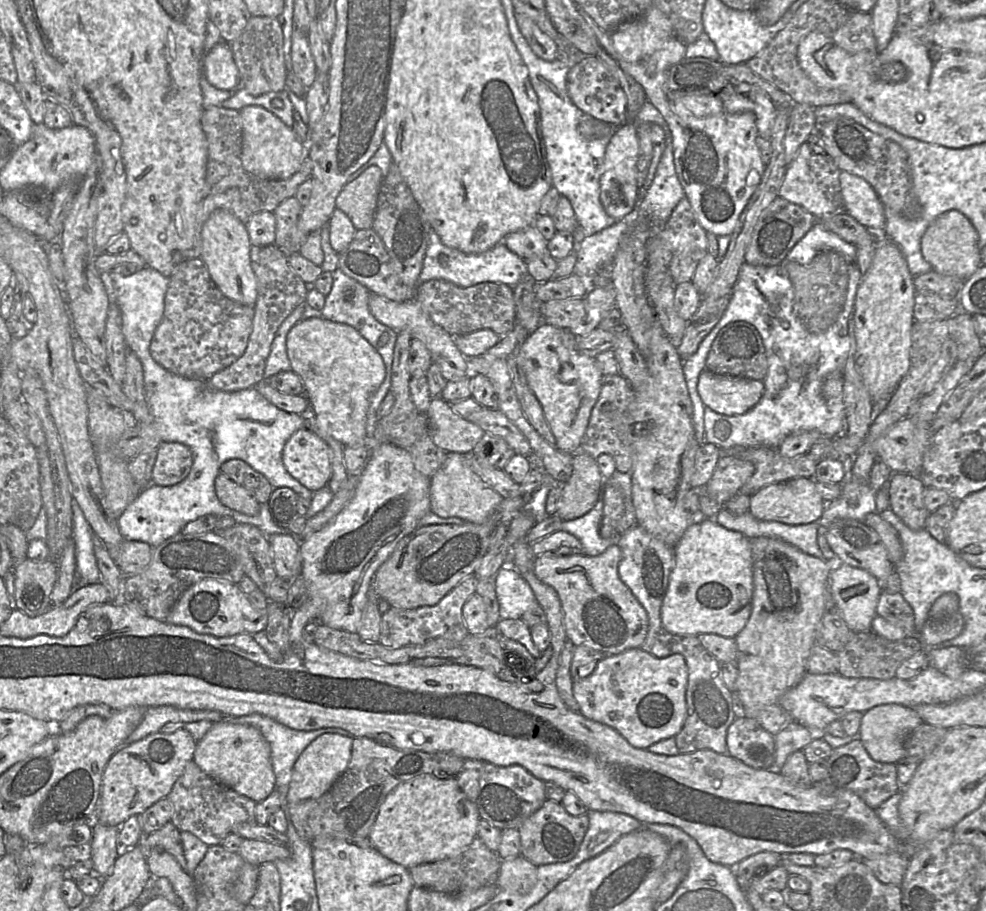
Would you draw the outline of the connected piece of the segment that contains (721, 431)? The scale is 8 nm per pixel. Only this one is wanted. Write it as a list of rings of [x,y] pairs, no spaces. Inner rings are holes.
[[[816,221],[816,223],[812,226],[812,228],[796,243],[796,245],[788,252],[787,256],[783,260],[782,263],[776,266],[753,266],[746,262],[740,267],[739,274],[737,280],[734,284],[732,295],[730,301],[722,314],[719,321],[714,325],[711,331],[704,337],[701,341],[696,352],[683,360],[683,375],[686,382],[686,387],[688,390],[688,394],[692,403],[692,423],[693,429],[695,433],[695,438],[700,445],[703,444],[714,444],[718,446],[723,452],[732,452],[734,450],[746,449],[754,446],[767,446],[771,448],[778,448],[783,440],[790,434],[794,432],[803,432],[803,431],[817,431],[821,434],[822,437],[827,438],[835,438],[840,434],[844,434],[845,429],[845,415],[844,409],[841,412],[836,412],[831,410],[831,406],[828,406],[825,400],[822,397],[821,388],[822,383],[825,377],[833,372],[833,371],[843,371],[844,366],[847,359],[847,353],[850,347],[850,337],[848,332],[848,321],[853,312],[854,302],[855,302],[855,294],[862,280],[862,274],[860,272],[858,261],[857,261],[857,247],[849,242],[846,242],[842,238],[840,238],[837,234],[827,230],[825,226]],[[732,321],[746,321],[752,324],[757,331],[759,332],[767,357],[767,374],[765,378],[762,380],[764,384],[764,392],[761,399],[758,401],[756,405],[754,405],[747,412],[740,415],[723,415],[714,412],[708,407],[705,407],[699,394],[697,391],[697,383],[700,373],[706,369],[705,362],[708,355],[708,352],[711,348],[711,344],[715,339],[718,332],[729,322]]]

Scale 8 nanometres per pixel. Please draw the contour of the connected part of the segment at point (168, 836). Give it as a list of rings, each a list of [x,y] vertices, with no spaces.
[[[167,822],[156,832],[144,835],[140,841],[140,846],[148,852],[153,848],[161,848],[171,854],[179,863],[181,868],[186,871],[187,862],[184,857],[180,830],[171,822]]]

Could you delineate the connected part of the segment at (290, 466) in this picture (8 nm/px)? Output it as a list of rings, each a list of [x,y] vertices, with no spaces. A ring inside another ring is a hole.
[[[301,428],[287,440],[282,460],[290,475],[312,492],[328,485],[330,451],[327,443],[311,429]]]

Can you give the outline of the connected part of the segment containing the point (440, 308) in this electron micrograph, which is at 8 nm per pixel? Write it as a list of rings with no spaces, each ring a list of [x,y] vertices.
[[[433,279],[416,286],[414,299],[435,324],[453,337],[481,329],[491,329],[504,337],[515,327],[513,289],[509,285],[493,282],[462,288],[446,280]]]

